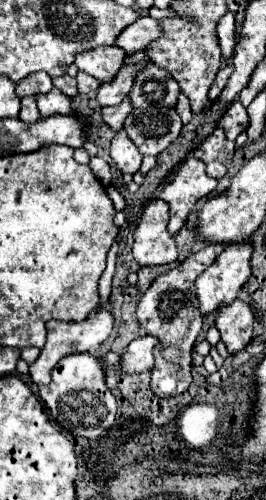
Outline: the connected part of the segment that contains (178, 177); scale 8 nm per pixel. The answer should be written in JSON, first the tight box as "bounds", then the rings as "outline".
{"bounds":[160,156,218,236],"outline":[[[194,156],[186,158],[180,166],[176,166],[172,174],[174,180],[160,186],[160,198],[170,206],[168,232],[176,236],[188,220],[188,214],[194,210],[194,204],[200,198],[208,196],[218,182],[206,174],[206,164],[202,160],[196,160]]]}

